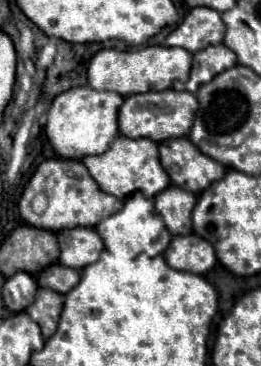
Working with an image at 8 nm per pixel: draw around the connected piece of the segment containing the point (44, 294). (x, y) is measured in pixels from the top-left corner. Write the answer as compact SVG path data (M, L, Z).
M39 288L35 302L27 308L27 314L41 326L43 338L51 338L57 330L57 322L63 310L63 294L49 288Z

